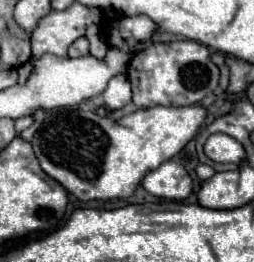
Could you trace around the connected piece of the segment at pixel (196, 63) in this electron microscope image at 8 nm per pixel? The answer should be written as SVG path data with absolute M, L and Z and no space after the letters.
M173 41L153 43L147 51L137 53L127 65L127 77L131 81L133 103L139 109L165 105L185 107L195 105L207 97L219 83L219 67L211 61L211 51L197 41Z

